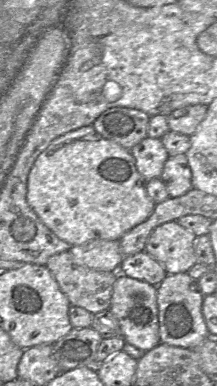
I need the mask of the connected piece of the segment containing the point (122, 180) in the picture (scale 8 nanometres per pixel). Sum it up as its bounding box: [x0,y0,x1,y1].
[27,125,155,246]

